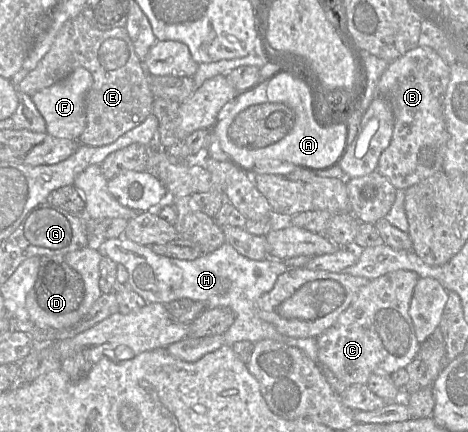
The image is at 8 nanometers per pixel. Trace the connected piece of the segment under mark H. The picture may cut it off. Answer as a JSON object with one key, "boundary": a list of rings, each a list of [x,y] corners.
{"boundary":[[[124,236],[107,239],[97,244],[101,256],[122,264],[128,271],[127,285],[146,303],[168,304],[179,299],[203,302],[205,309],[228,307],[235,316],[233,324],[223,334],[224,345],[233,346],[240,341],[253,344],[264,339],[281,338],[275,327],[263,321],[257,314],[258,299],[269,292],[277,278],[287,270],[281,260],[267,257],[256,261],[239,254],[225,242],[215,251],[194,260],[180,260],[158,255],[150,246],[140,245]]]}

